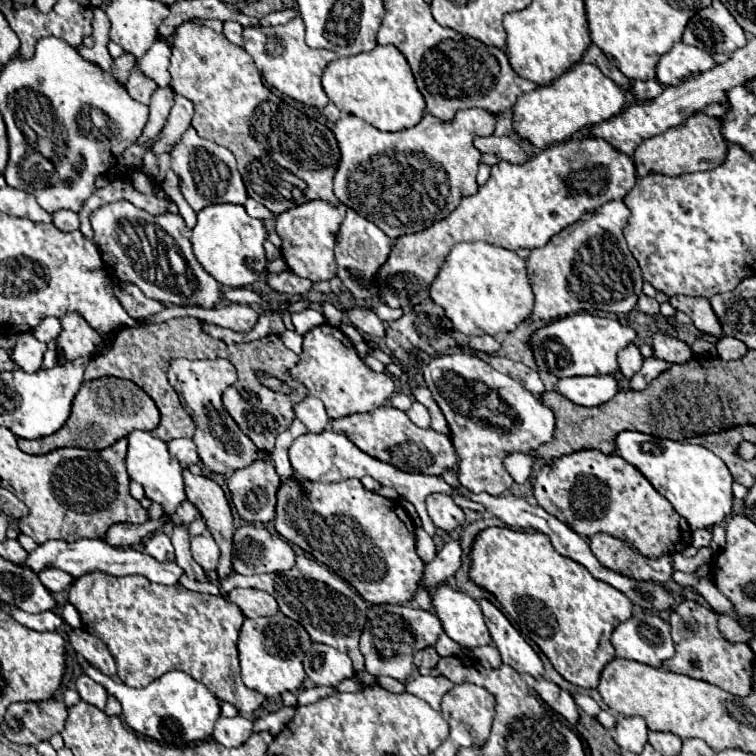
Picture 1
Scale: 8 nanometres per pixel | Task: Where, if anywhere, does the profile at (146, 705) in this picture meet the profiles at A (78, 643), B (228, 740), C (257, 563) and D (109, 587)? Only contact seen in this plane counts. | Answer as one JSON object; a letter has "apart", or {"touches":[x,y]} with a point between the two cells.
{"A":{"touches":[94,666]},"B":{"touches":[214,726]},"C":"apart","D":{"touches":[167,672]}}

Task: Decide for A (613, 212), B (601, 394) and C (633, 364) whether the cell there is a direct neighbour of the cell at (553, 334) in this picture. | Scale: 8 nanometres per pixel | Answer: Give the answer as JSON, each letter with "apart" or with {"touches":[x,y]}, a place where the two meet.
{"A":{"touches":[569,314]},"B":{"touches":[586,375]},"C":{"touches":[618,352]}}

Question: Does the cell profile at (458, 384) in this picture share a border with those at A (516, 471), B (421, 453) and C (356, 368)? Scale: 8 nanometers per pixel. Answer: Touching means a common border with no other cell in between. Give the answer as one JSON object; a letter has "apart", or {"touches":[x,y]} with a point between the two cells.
{"A":{"touches":[503,465]},"B":{"touches":[457,453]},"C":"apart"}

